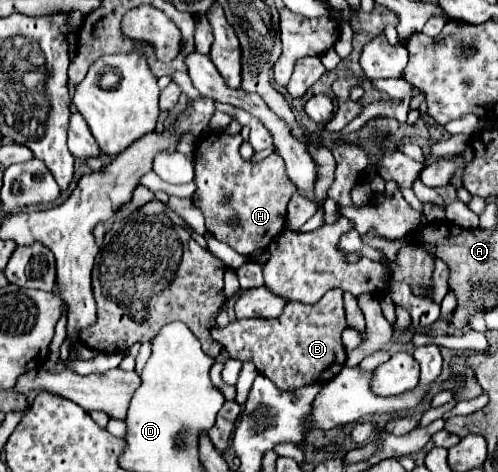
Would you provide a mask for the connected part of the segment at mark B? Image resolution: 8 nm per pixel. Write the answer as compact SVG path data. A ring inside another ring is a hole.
M329 290L317 304L287 302L279 318L235 320L225 328L213 328L211 336L219 340L231 358L253 362L259 374L267 376L279 390L295 392L301 386L331 380L345 364L341 332L347 328L343 310L343 290Z

